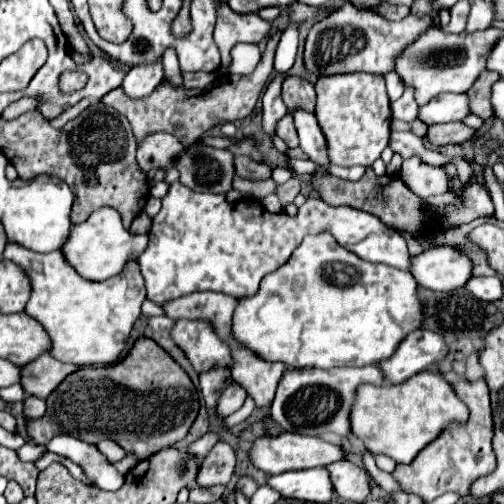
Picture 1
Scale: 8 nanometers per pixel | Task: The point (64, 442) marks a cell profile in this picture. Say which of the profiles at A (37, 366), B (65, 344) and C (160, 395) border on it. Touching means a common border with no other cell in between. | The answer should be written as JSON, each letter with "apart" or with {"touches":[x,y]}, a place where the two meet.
{"A":"apart","B":"apart","C":{"touches":[71,436]}}

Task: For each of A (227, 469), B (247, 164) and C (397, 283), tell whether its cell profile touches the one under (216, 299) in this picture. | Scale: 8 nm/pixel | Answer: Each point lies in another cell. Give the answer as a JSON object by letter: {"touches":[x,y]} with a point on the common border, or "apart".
{"A":"apart","B":"apart","C":{"touches":[231,319]}}

